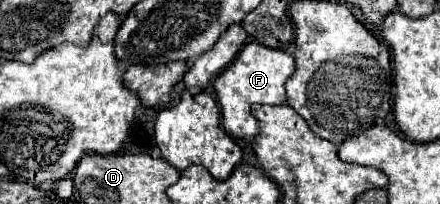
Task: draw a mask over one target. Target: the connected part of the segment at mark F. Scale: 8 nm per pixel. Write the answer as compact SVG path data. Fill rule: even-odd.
M248 42L240 50L236 60L230 66L226 66L214 80L214 92L220 106L222 128L230 136L238 136L238 138L256 136L258 122L252 116L250 106L252 104L284 104L286 102L284 82L292 76L292 72L294 72L294 58L290 54L276 48L266 48L260 42Z

